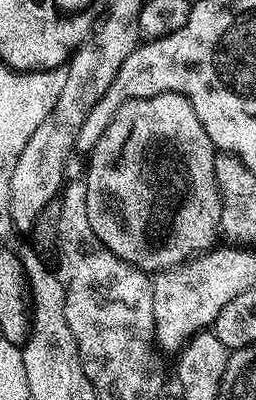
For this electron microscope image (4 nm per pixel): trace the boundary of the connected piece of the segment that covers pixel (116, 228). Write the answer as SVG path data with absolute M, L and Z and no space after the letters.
M160 92L151 98L128 100L126 104L119 106L115 118L111 118L107 130L103 130L99 142L95 142L92 152L87 156L89 169L83 173L83 179L87 186L87 222L91 222L91 230L95 230L99 242L103 242L107 250L111 250L113 254L123 258L128 264L134 264L136 268L142 268L144 272L150 274L164 272L166 268L174 268L176 264L184 264L185 261L200 256L202 252L210 251L218 243L221 226L221 195L215 182L217 155L211 138L203 122L199 122L191 102L180 96L178 92Z

